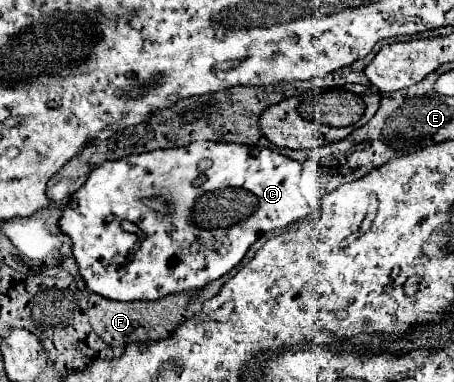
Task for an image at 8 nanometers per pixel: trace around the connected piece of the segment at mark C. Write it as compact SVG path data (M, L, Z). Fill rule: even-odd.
M191 142L187 146L181 148L169 148L169 150L153 150L153 152L145 152L145 154L131 154L125 156L121 160L111 160L111 162L103 162L101 166L93 168L87 182L77 190L75 194L75 208L67 206L63 210L63 216L59 220L59 230L63 234L67 234L71 238L73 244L73 256L77 260L79 272L87 284L89 290L93 290L99 296L105 296L109 300L157 300L161 296L173 294L173 292L187 292L187 290L195 290L195 288L203 288L209 282L221 278L223 274L227 274L231 268L235 268L243 256L247 254L249 246L267 230L275 230L275 228L285 228L295 220L301 220L303 216L309 214L309 206L305 202L305 198L299 194L299 176L301 176L301 164L275 152L269 148L259 148L259 146L245 146L245 144L227 144L227 142ZM147 198L161 198L161 202L165 202L169 206L167 214L161 214L157 210L153 210L151 206L143 204Z

